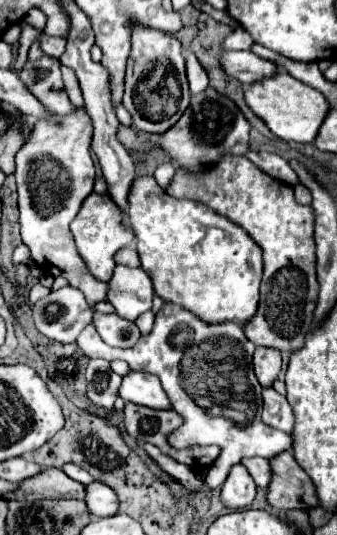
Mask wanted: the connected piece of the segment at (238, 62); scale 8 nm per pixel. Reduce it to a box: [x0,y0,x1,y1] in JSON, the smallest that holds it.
[219,50,277,84]

